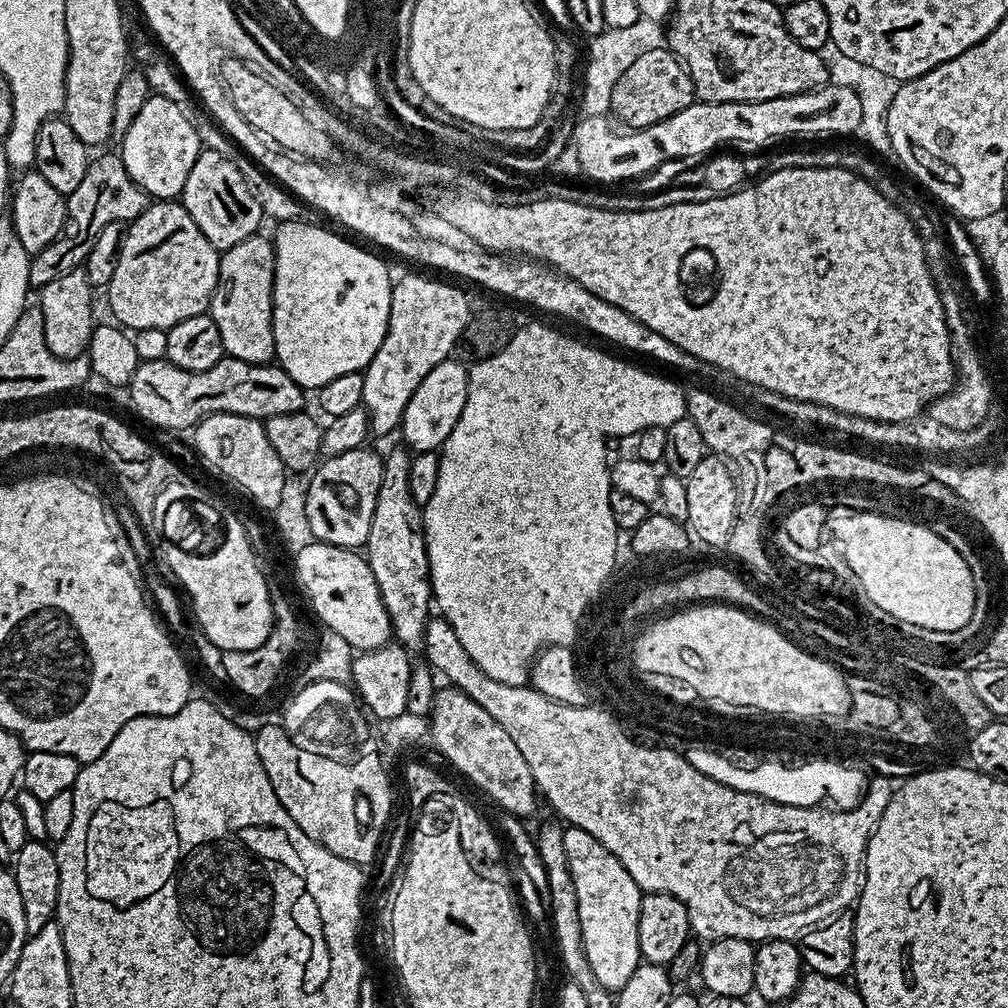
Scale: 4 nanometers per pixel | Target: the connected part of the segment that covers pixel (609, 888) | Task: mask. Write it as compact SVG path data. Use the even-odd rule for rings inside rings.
M564 829L566 858L577 895L578 918L586 959L594 976L604 988L618 990L630 982L630 974L642 963L638 946L638 918L642 893L630 874L586 830Z

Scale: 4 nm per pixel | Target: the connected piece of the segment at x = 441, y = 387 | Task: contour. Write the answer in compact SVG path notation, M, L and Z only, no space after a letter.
M456 358L438 362L438 366L434 366L434 370L426 374L426 378L422 378L418 390L414 390L414 398L406 402L398 432L399 435L404 435L403 443L413 453L436 452L444 447L446 438L450 438L450 430L454 430L454 422L458 422L462 414L462 406L466 406L468 370L469 365Z

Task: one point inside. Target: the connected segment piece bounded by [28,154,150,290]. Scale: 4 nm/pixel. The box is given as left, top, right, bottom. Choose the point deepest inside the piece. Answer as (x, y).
(106, 194)

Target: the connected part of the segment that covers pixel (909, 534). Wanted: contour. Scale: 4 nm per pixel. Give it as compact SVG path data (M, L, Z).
M863 510L847 515L831 521L830 534L832 530L832 536L840 543L840 552L849 570L856 575L856 584L865 592L869 605L878 606L895 618L925 627L926 630L956 632L970 622L975 612L975 579L960 550L944 540L943 535L936 533L927 523L900 521L890 514L879 516L876 512Z

